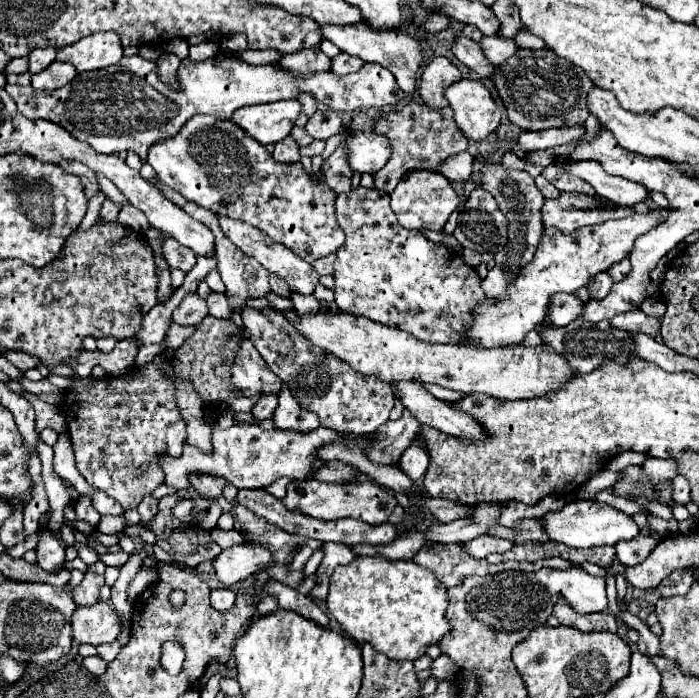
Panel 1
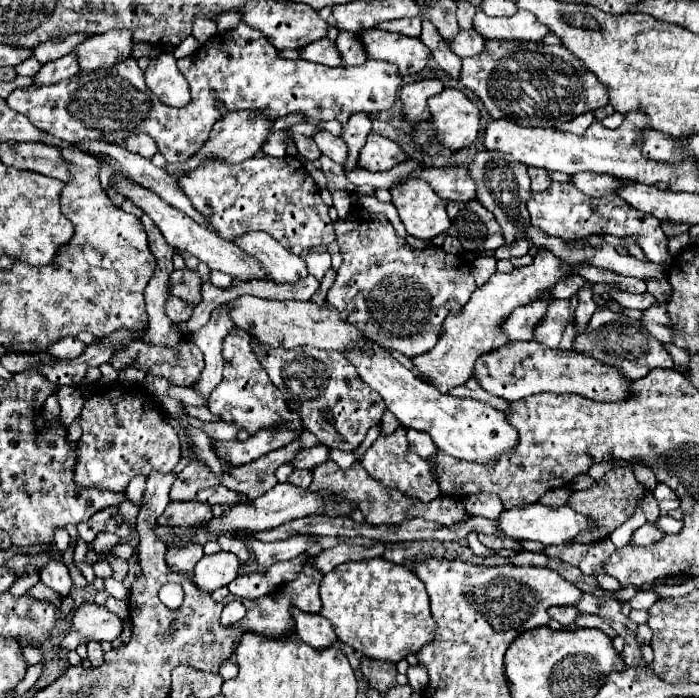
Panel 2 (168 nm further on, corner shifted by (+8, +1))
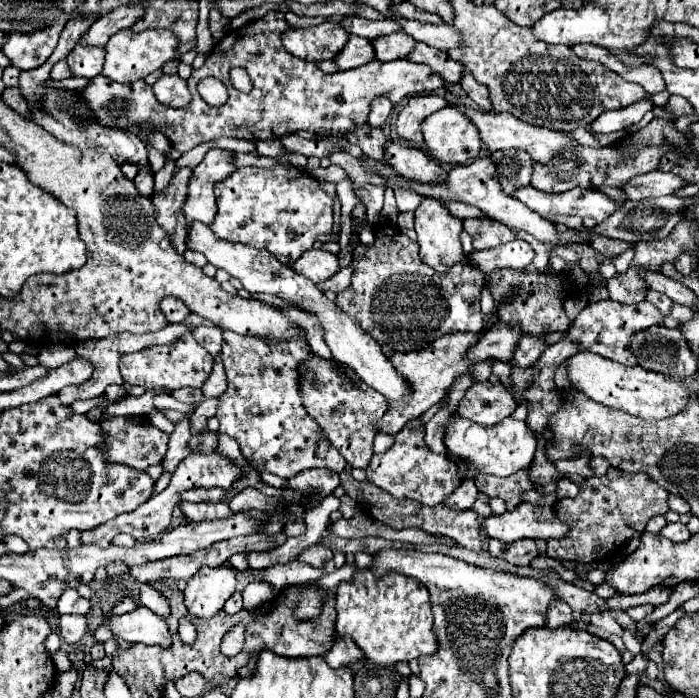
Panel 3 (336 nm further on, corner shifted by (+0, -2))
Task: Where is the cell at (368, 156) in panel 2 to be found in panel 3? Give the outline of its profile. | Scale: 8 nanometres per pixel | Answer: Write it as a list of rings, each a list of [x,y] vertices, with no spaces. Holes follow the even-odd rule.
[[[388,141],[384,157],[398,175],[410,177],[414,181],[430,183],[430,181],[444,181],[446,177],[446,171],[434,159],[430,159],[426,153],[414,147],[404,147],[400,143]]]

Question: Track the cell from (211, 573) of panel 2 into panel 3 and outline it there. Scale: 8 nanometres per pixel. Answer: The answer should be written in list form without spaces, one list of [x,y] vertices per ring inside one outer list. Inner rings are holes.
[[[204,565],[192,579],[188,579],[184,589],[184,603],[188,611],[196,617],[210,617],[218,613],[226,599],[236,591],[238,569],[232,565],[208,567]]]

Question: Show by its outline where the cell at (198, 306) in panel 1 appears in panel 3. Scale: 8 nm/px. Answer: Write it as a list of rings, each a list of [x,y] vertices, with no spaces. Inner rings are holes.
[[[164,297],[160,309],[164,311],[164,315],[170,323],[182,323],[190,315],[190,309],[176,297]]]

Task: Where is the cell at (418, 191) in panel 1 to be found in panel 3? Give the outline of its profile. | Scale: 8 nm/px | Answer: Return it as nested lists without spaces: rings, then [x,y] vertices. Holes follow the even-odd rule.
[[[424,197],[420,207],[414,211],[414,221],[416,221],[416,233],[418,233],[418,245],[420,245],[420,255],[422,261],[430,267],[434,267],[436,271],[446,271],[450,265],[458,263],[458,261],[466,261],[466,255],[462,253],[462,245],[460,245],[460,233],[462,233],[462,221],[454,215],[450,215],[450,211],[436,199]]]

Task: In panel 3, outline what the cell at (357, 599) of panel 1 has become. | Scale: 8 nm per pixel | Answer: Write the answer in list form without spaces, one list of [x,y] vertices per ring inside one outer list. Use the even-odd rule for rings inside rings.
[[[358,569],[352,581],[338,585],[336,613],[336,633],[352,637],[362,653],[376,665],[392,667],[398,661],[410,661],[420,655],[436,653],[430,593],[426,585],[414,577],[392,571],[376,577],[370,569]]]

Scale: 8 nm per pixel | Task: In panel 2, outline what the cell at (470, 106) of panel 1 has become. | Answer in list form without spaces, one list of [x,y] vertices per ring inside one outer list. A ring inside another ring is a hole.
[[[444,90],[442,94],[430,98],[428,110],[436,128],[436,140],[446,150],[468,148],[480,128],[480,112],[462,90]]]

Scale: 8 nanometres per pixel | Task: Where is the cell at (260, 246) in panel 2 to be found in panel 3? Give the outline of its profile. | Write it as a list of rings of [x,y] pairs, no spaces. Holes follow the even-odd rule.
[[[310,249],[302,253],[302,257],[296,259],[296,263],[292,263],[290,267],[314,283],[332,277],[340,269],[338,257],[326,249]]]

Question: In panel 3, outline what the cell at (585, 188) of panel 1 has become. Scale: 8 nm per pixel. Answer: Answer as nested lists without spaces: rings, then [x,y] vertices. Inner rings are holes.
[[[644,173],[628,179],[624,185],[618,189],[626,195],[628,201],[642,201],[650,197],[662,197],[662,195],[672,195],[678,187],[682,187],[682,181],[670,173]]]

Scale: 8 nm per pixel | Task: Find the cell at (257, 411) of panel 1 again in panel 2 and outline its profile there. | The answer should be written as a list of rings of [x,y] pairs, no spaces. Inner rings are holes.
[[[208,422],[202,430],[210,440],[234,440],[236,434],[240,432],[238,426],[226,424],[226,422]]]

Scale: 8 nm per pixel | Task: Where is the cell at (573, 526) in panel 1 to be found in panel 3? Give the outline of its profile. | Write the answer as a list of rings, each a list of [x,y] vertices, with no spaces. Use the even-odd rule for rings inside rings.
[[[522,503],[514,511],[504,515],[492,515],[482,521],[484,537],[500,539],[504,543],[514,543],[518,539],[562,539],[568,535],[570,527],[560,521],[552,507],[538,507],[532,503]]]

